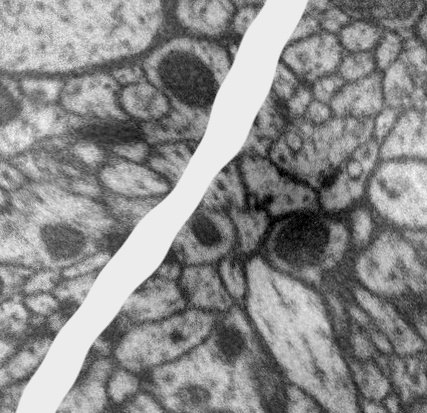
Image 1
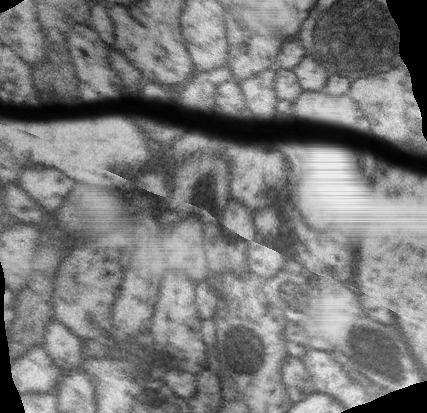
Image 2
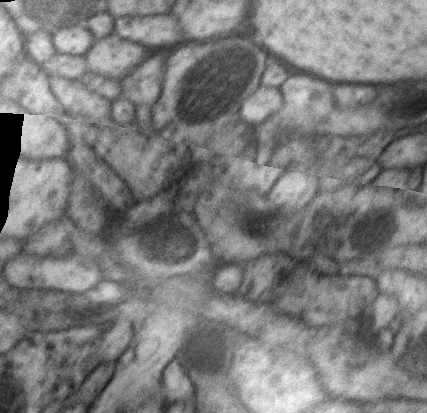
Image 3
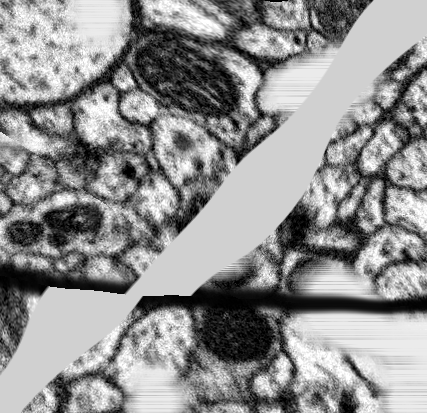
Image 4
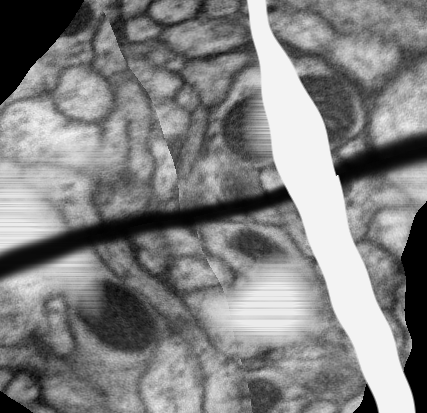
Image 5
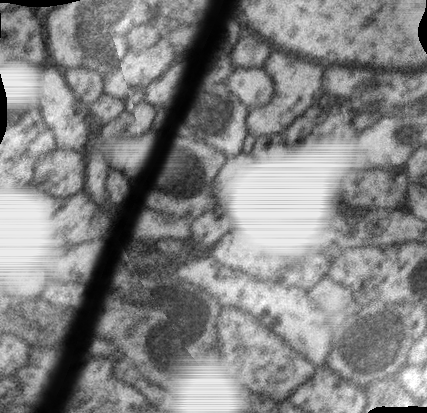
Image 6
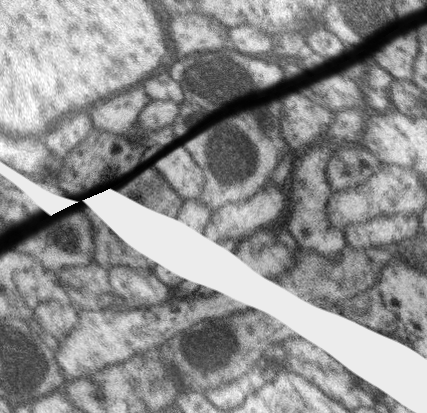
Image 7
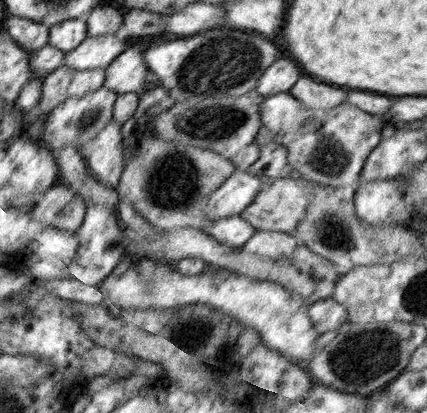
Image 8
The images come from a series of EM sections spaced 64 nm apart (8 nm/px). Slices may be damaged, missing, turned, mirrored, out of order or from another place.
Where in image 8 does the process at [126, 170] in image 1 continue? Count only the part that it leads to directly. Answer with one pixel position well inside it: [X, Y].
[236, 194]

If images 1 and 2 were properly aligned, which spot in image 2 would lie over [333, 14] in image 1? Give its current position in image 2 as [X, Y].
[344, 82]

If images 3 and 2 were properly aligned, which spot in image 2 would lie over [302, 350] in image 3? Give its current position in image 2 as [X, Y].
[128, 314]

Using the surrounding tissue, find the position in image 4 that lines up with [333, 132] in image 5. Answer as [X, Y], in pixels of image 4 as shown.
[148, 74]

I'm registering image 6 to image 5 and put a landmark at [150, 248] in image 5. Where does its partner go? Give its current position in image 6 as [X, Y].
[164, 232]

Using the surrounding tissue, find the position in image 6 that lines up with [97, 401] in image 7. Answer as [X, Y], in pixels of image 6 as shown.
[290, 377]

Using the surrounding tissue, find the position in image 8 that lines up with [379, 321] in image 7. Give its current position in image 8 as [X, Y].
[84, 370]

